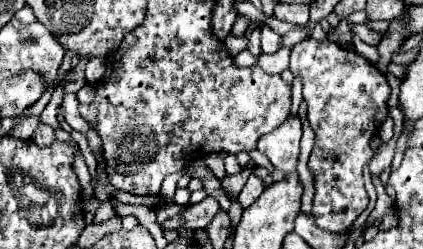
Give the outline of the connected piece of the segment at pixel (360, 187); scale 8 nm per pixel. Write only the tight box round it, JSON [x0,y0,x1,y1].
[289,38,391,230]

